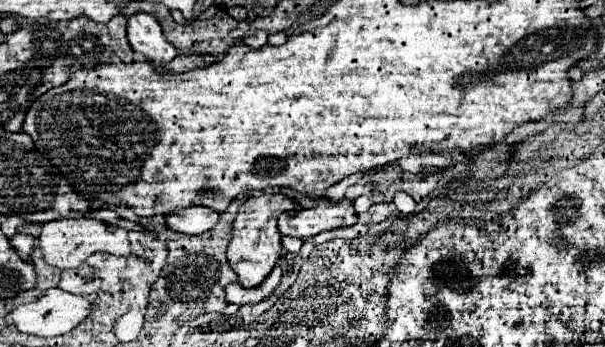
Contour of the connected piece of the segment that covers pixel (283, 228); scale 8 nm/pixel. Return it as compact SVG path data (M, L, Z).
M318 198L316 206L296 210L296 212L284 212L278 218L278 230L286 236L296 238L312 238L318 232L350 226L356 222L356 212L350 200L332 202L328 198Z

